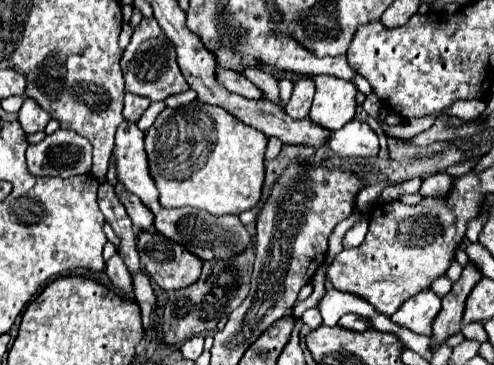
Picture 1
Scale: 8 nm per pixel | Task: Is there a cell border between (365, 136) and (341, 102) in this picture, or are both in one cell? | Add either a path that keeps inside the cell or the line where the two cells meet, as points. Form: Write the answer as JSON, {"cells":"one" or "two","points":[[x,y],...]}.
{"cells":"two","points":[[331,133],[335,132],[336,130],[340,130],[340,128],[343,128],[346,124],[348,124],[348,122],[351,122],[355,118]]}

